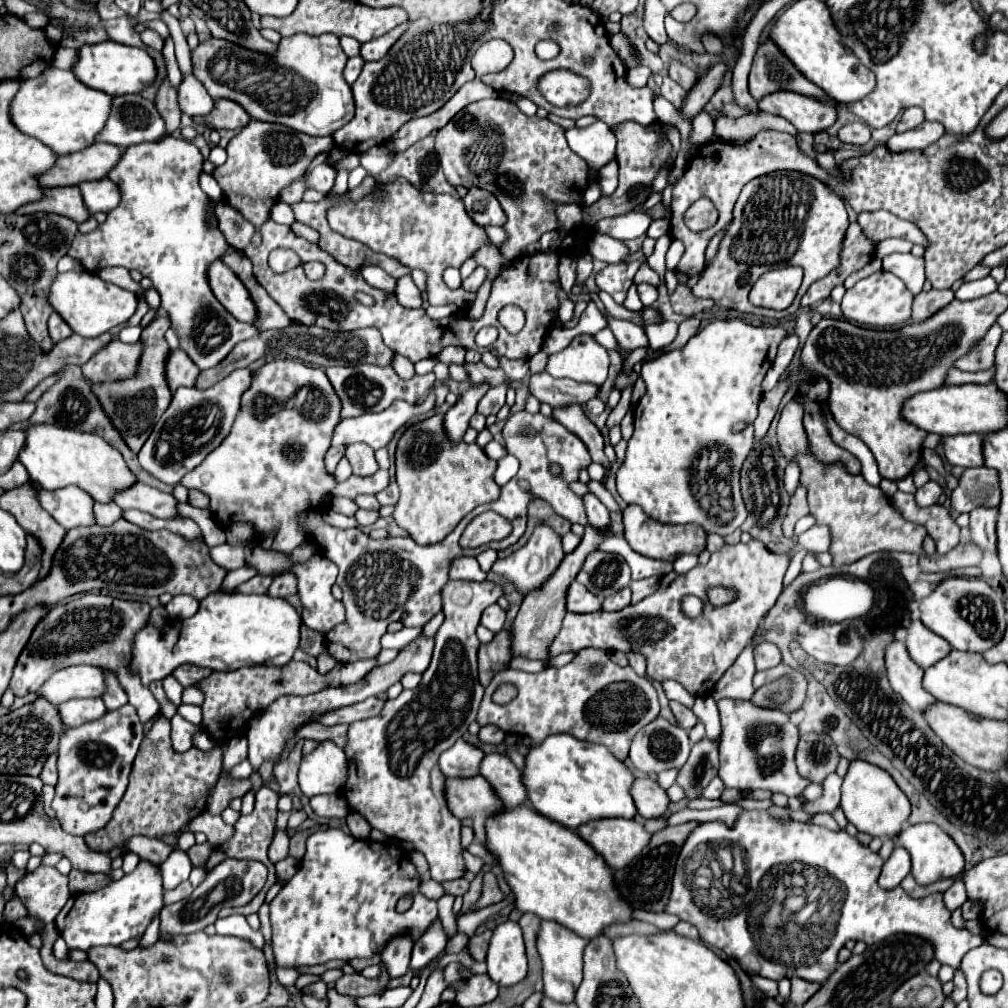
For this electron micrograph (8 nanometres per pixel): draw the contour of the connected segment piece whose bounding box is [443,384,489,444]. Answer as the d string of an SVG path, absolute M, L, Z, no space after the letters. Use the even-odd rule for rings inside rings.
M479 384L479 386L471 386L461 400L449 408L449 412L445 412L443 416L443 430L445 430L445 438L451 444L457 444L463 440L463 434L469 428L469 418L475 414L477 408L477 400L481 400L481 396L489 390L489 384Z

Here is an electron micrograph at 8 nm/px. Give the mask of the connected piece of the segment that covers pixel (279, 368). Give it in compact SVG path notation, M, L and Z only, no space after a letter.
M299 360L267 362L253 376L229 438L193 472L185 474L181 484L203 490L211 498L213 520L223 528L239 520L251 522L257 528L259 540L277 528L273 548L289 554L307 540L295 524L299 510L323 510L327 494L355 500L359 494L377 494L389 484L389 472L384 469L368 477L353 474L341 484L325 474L323 454L327 444L331 444L339 410L337 394L321 368L305 366Z

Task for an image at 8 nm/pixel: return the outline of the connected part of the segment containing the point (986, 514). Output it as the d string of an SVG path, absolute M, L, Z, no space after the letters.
M981 506L973 508L971 514L971 538L981 550L995 552L997 536L995 536L995 522L997 522L997 508L995 506Z

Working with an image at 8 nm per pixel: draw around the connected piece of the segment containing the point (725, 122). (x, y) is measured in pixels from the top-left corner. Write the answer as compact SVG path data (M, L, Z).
M766 112L757 115L748 114L739 118L721 116L715 121L714 140L731 141L739 138L751 138L761 130L787 132L796 136L798 131L787 120Z

